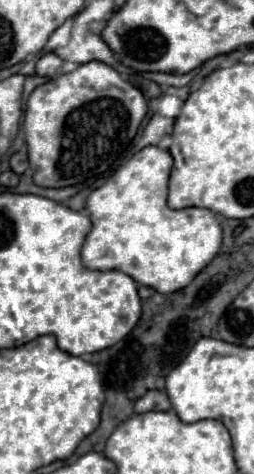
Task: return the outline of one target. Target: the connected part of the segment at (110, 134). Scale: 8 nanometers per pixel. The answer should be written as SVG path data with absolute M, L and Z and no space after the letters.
M90 61L72 73L58 75L42 83L30 93L24 115L24 135L28 145L28 161L34 171L34 183L40 187L72 187L108 179L124 161L124 153L138 133L146 111L148 107L144 95L106 63Z

